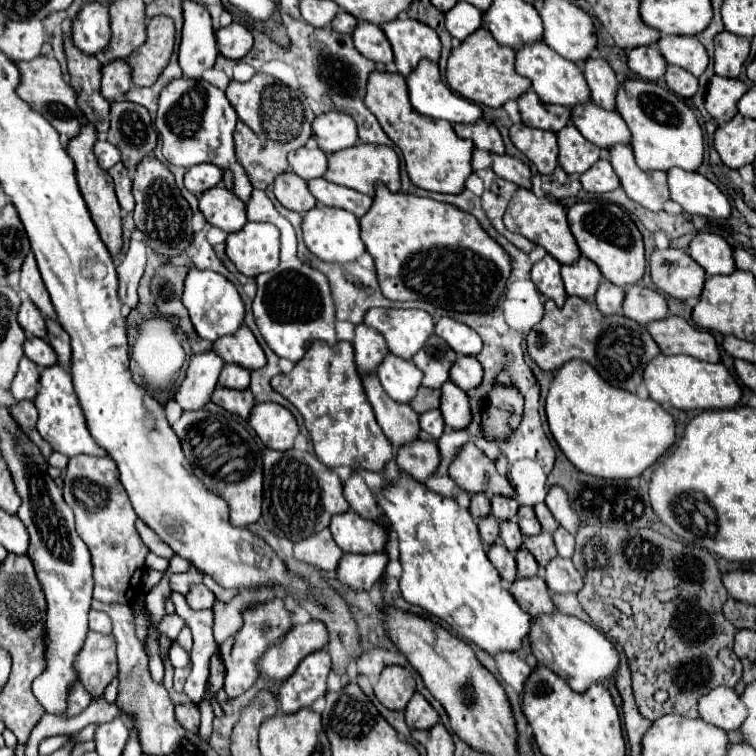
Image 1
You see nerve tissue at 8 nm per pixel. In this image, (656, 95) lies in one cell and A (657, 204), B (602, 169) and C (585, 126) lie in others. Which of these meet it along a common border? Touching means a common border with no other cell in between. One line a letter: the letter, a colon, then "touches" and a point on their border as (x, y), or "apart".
A: touches (640, 167)
B: apart
C: touches (626, 124)

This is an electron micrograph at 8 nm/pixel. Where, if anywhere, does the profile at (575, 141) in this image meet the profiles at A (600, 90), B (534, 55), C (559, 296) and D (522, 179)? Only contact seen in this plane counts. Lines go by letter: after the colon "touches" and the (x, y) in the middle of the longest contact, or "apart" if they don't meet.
A: apart
B: apart
C: apart
D: apart

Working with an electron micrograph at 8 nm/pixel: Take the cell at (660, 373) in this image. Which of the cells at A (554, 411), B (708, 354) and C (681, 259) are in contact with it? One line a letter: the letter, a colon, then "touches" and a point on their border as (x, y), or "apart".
A: touches (657, 402)
B: touches (692, 356)
C: apart

